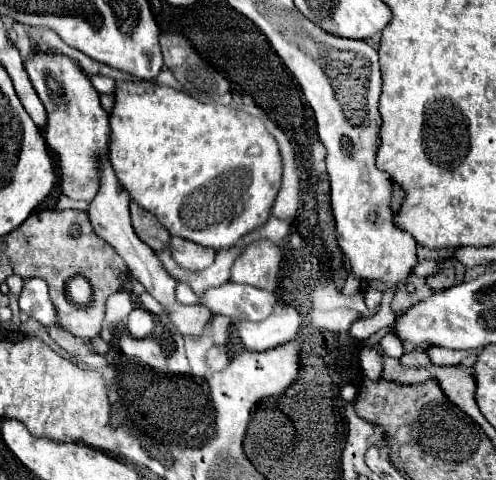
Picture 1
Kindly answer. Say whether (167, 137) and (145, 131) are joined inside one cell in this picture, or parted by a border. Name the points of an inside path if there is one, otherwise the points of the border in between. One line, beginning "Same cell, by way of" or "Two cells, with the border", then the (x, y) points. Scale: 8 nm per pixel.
Same cell, by way of (157, 139)

